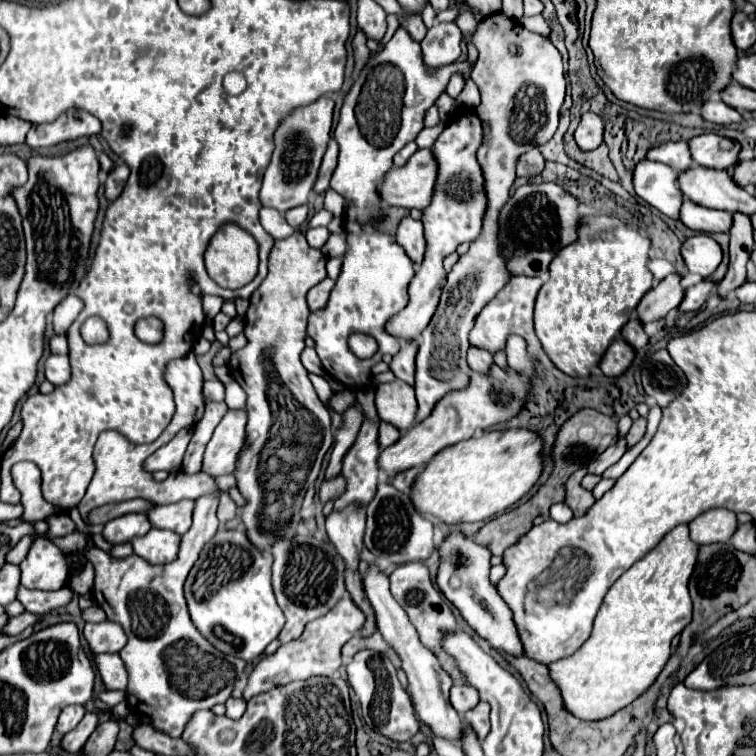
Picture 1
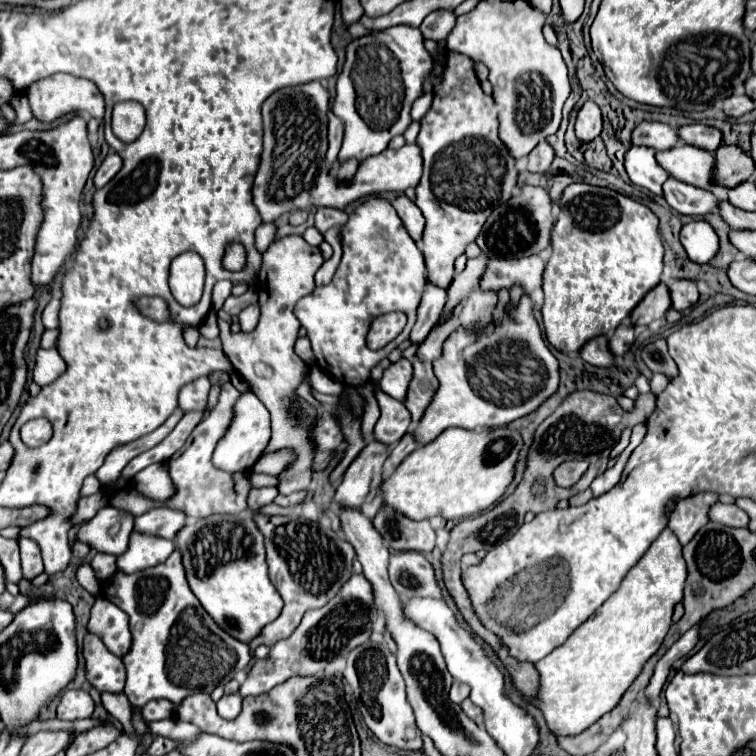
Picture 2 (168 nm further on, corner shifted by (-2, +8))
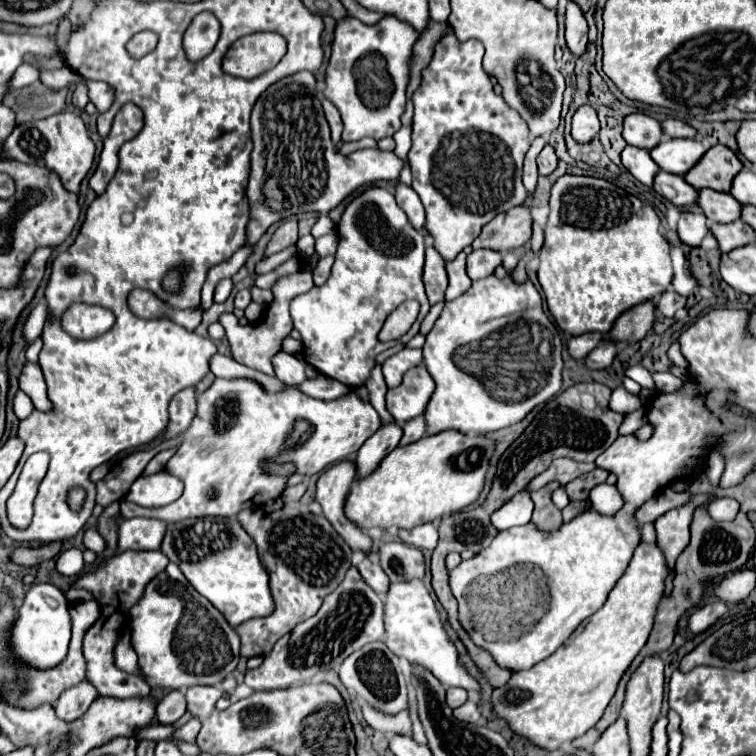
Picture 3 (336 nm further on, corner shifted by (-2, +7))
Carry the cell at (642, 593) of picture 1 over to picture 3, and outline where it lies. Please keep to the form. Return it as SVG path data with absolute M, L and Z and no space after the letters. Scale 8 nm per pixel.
M640 543L624 575L608 593L606 603L578 625L570 639L548 659L528 671L518 671L506 685L492 691L490 701L494 713L504 719L516 735L526 737L544 751L554 751L560 743L574 741L594 727L610 703L622 673L648 641L652 617L664 593L666 575L668 567L656 543Z

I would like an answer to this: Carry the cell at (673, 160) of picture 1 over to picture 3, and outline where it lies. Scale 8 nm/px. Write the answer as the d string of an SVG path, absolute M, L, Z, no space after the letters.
M632 113L624 119L624 131L622 137L628 145L640 147L640 149L652 149L662 139L660 123L644 113Z

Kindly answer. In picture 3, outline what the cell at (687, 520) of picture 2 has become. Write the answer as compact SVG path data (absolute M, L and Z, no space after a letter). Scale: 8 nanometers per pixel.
M680 505L676 509L670 509L654 521L656 545L664 553L666 567L670 569L670 573L666 577L668 581L664 581L667 595L673 588L672 579L674 579L676 557L680 555L680 551L686 549L686 545L690 541L690 521L692 521L692 509L688 505Z

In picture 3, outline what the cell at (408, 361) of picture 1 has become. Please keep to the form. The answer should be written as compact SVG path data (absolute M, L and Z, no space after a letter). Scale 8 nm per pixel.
M426 247L426 263L422 281L426 285L426 295L430 303L438 303L444 299L444 289L448 285L448 275L444 273L444 259L434 247Z

